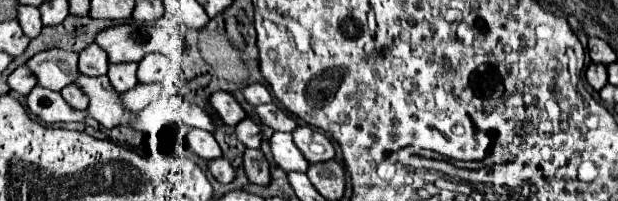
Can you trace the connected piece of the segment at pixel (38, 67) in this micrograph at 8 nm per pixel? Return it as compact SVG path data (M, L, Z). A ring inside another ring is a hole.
M49 49L37 53L27 67L33 71L41 87L47 87L51 91L61 91L63 87L77 81L79 67L77 67L79 55L75 51L65 49Z

